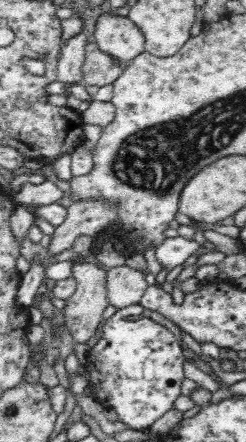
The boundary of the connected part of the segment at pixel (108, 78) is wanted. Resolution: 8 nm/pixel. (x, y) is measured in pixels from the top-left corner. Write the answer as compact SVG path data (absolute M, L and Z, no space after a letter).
M96 43L85 47L85 61L82 69L83 81L100 88L110 87L122 75L126 63L102 51Z

